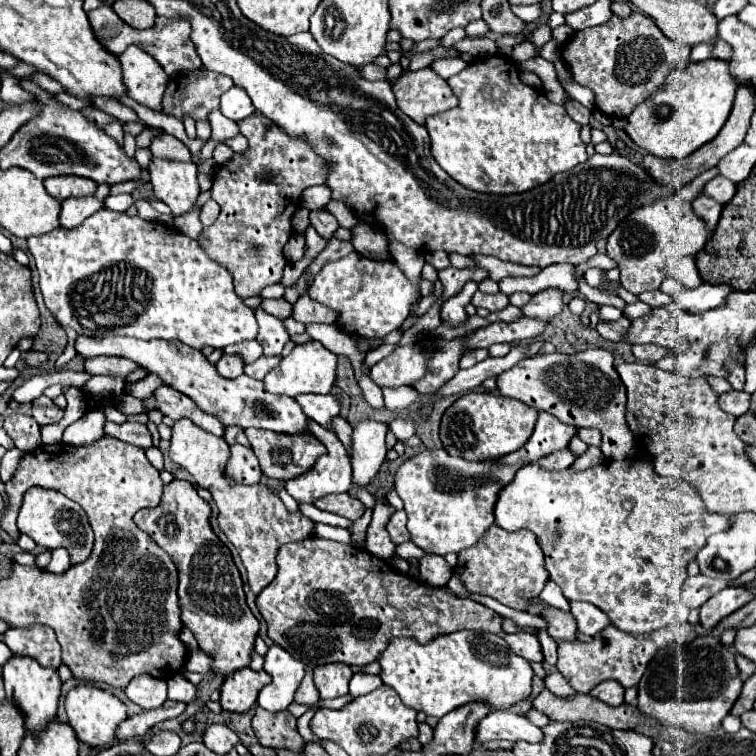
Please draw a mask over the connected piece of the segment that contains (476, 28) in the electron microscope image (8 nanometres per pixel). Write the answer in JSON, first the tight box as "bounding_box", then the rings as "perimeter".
{"bounding_box":[465,19,487,37],"perimeter":[[[479,19],[479,21],[473,21],[473,23],[469,23],[467,27],[465,27],[465,31],[467,31],[467,37],[479,37],[479,35],[487,35],[487,25],[485,25],[485,21],[483,19]]]}

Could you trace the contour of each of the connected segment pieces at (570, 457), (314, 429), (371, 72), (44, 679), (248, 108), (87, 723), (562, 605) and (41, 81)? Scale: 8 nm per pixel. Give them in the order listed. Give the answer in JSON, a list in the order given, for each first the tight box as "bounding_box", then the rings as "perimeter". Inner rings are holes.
[{"bounding_box":[539,449,577,471],"perimeter":[[[563,449],[561,453],[551,453],[549,457],[543,457],[543,459],[539,461],[539,465],[541,465],[543,469],[547,469],[547,471],[563,471],[563,469],[567,469],[575,459],[577,459],[577,457],[575,457],[569,449]]]},{"bounding_box":[285,419,351,503],"perimeter":[[[309,419],[307,425],[309,425],[311,433],[327,445],[327,455],[321,455],[309,473],[303,473],[301,477],[295,477],[295,479],[291,479],[291,481],[285,483],[287,493],[297,503],[315,503],[317,499],[321,499],[321,497],[325,497],[329,493],[345,493],[349,489],[349,485],[351,485],[351,463],[349,463],[349,459],[345,455],[343,443],[337,439],[337,435],[333,431],[323,429],[317,421]]]},{"bounding_box":[361,63,387,81],"perimeter":[[[373,63],[363,65],[363,67],[361,67],[361,71],[363,71],[363,77],[365,77],[365,79],[369,79],[369,81],[375,81],[375,79],[385,81],[385,79],[387,79],[387,69],[377,67],[377,65],[373,65]]]},{"bounding_box":[3,655,61,733],"perimeter":[[[15,655],[3,665],[3,681],[5,681],[5,691],[7,691],[7,701],[13,703],[23,713],[27,731],[31,733],[45,731],[47,725],[55,721],[59,691],[61,691],[61,681],[55,669],[45,669],[31,657]]]},{"bounding_box":[221,87,253,121],"perimeter":[[[231,87],[227,93],[221,95],[221,113],[233,121],[241,121],[245,117],[249,117],[253,113],[253,103],[249,99],[249,95],[239,89],[239,87]]]},{"bounding_box":[65,685,127,747],"perimeter":[[[79,685],[71,689],[65,697],[65,709],[69,717],[69,725],[77,733],[79,741],[101,747],[101,745],[113,745],[115,743],[115,731],[121,725],[121,721],[127,719],[127,707],[109,691],[91,687],[91,685]]]},{"bounding_box":[539,579,569,611],"perimeter":[[[551,579],[547,581],[547,585],[545,585],[545,589],[541,591],[539,599],[541,599],[541,601],[545,601],[545,603],[549,603],[549,605],[553,605],[553,607],[557,607],[557,609],[565,609],[565,611],[569,611],[567,599],[563,597],[561,589],[557,587],[557,583],[555,583],[555,581],[551,581]]]},{"bounding_box":[28,73,65,94],"perimeter":[[[36,73],[28,80],[35,81],[42,89],[46,90],[50,94],[57,94],[65,92],[60,83],[57,83],[53,78],[43,73]]]}]

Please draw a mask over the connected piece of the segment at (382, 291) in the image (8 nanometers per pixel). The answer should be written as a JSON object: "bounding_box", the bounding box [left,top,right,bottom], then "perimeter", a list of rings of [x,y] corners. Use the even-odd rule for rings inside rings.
{"bounding_box":[309,253,415,337],"perimeter":[[[349,253],[349,255],[329,262],[323,271],[315,277],[313,285],[309,287],[309,297],[329,309],[333,309],[337,313],[337,327],[341,327],[347,333],[357,333],[359,337],[383,337],[387,333],[391,333],[393,329],[401,327],[403,321],[409,315],[409,307],[415,303],[415,287],[411,285],[409,279],[403,279],[403,271],[399,269],[399,265],[393,259],[369,259],[365,255],[359,253]]]}

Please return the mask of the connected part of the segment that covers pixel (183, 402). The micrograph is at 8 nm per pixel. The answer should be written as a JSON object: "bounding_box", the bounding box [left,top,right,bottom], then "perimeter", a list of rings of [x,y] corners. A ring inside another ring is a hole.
{"bounding_box":[153,385,225,437],"perimeter":[[[169,385],[157,387],[153,391],[153,399],[157,403],[157,409],[163,415],[169,415],[173,421],[181,419],[181,417],[189,417],[201,429],[211,431],[217,437],[223,437],[223,429],[225,429],[223,423],[217,417],[201,411],[189,397],[185,397],[183,393],[177,393],[173,387],[169,387]]]}

